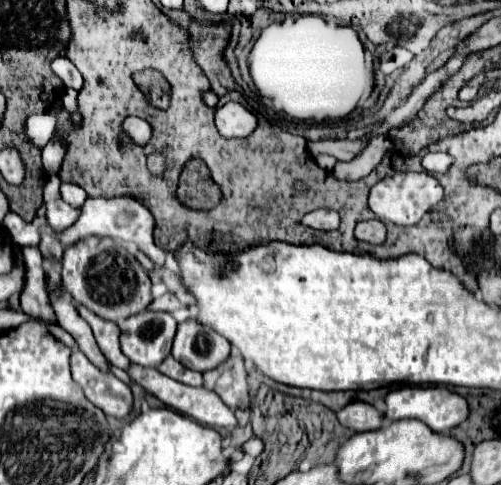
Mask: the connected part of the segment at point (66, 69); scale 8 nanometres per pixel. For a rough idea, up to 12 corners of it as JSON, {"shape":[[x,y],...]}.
{"shape":[[67,57],[53,61],[53,71],[65,87],[80,90],[83,75]]}

